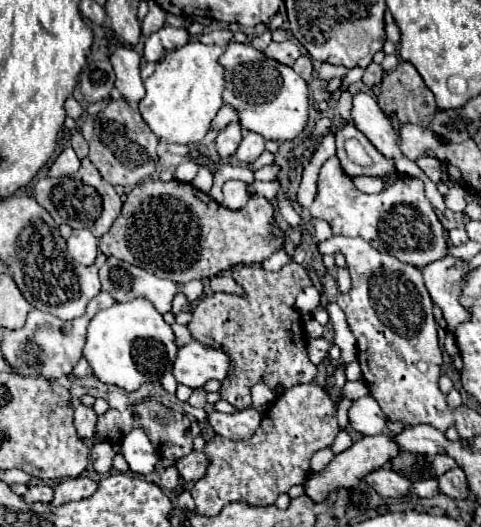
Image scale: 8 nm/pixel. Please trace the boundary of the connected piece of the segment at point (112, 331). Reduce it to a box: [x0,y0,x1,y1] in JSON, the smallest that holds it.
[84,299,176,393]

